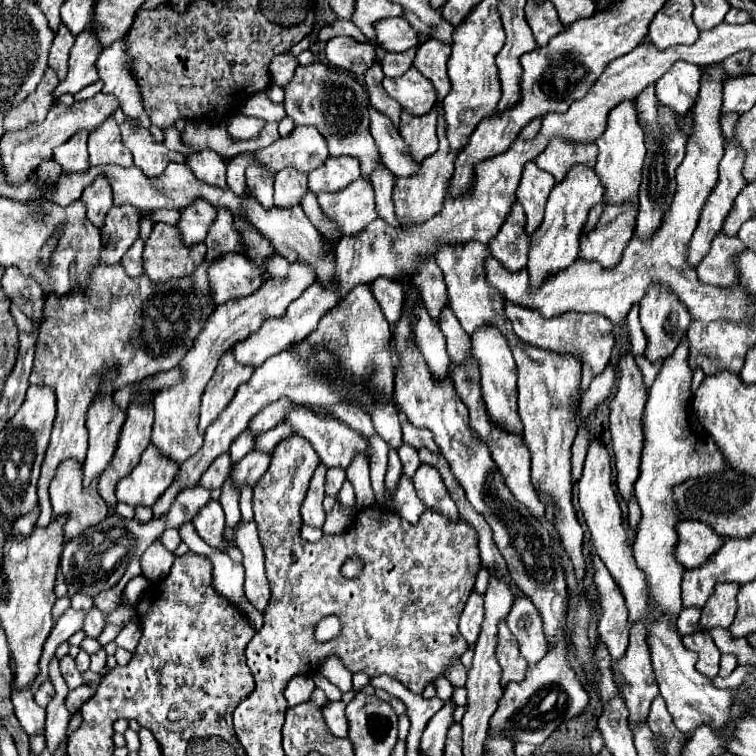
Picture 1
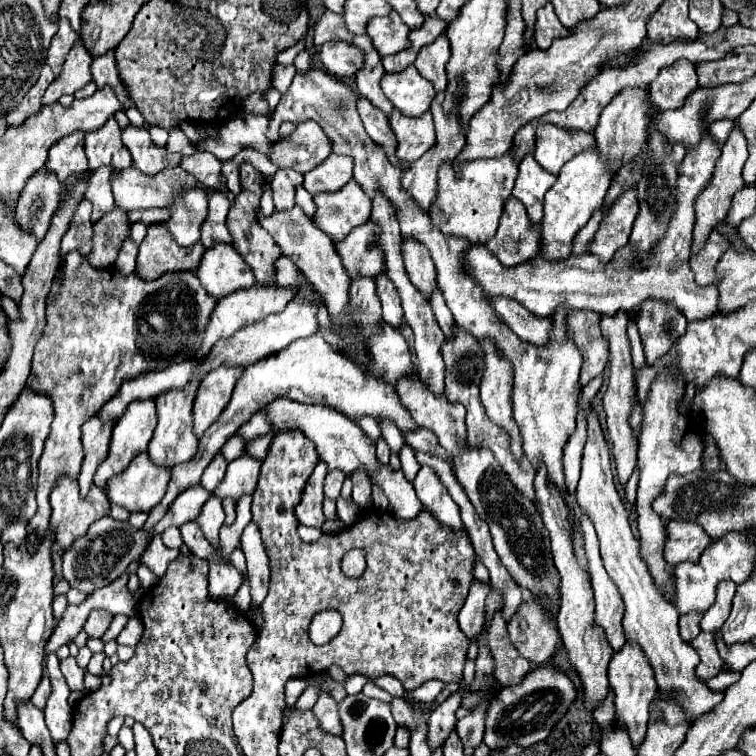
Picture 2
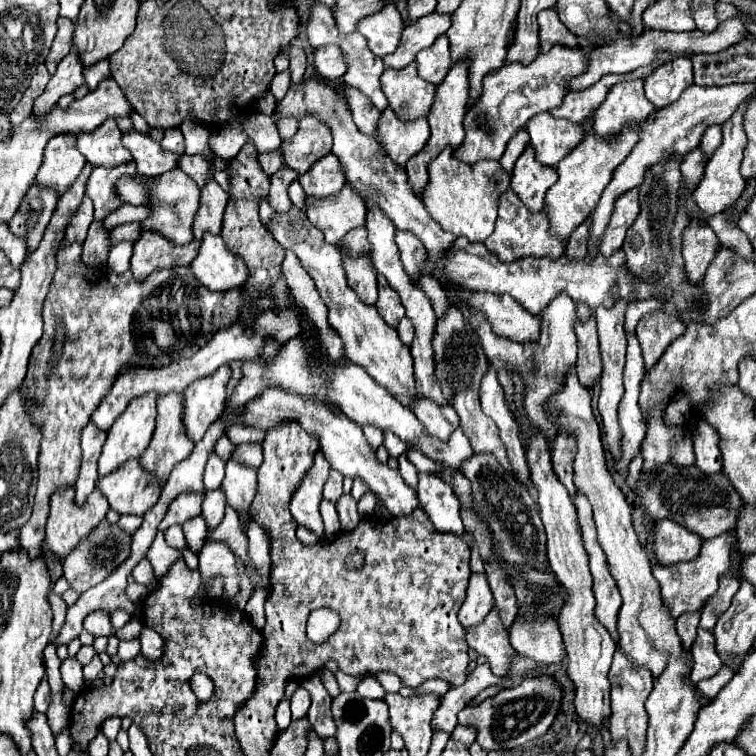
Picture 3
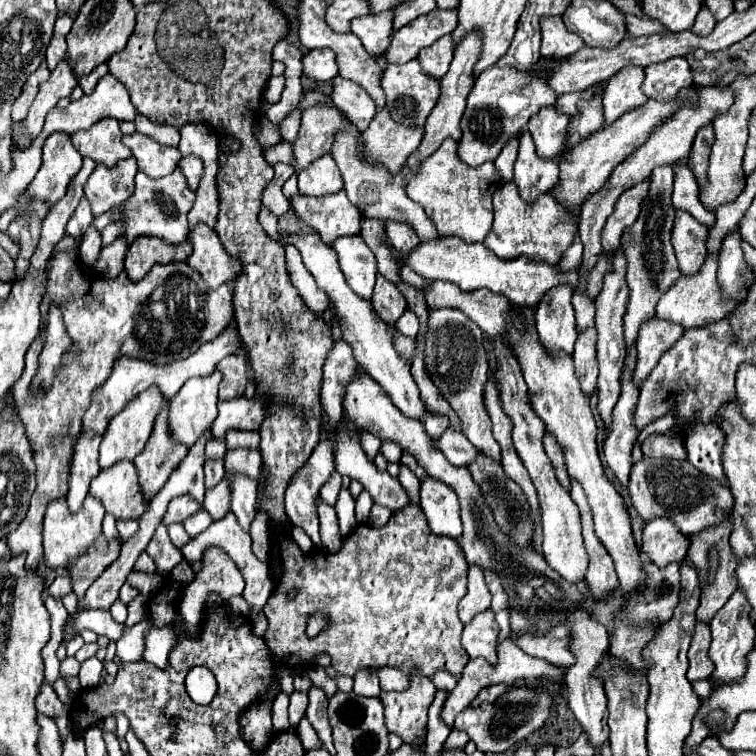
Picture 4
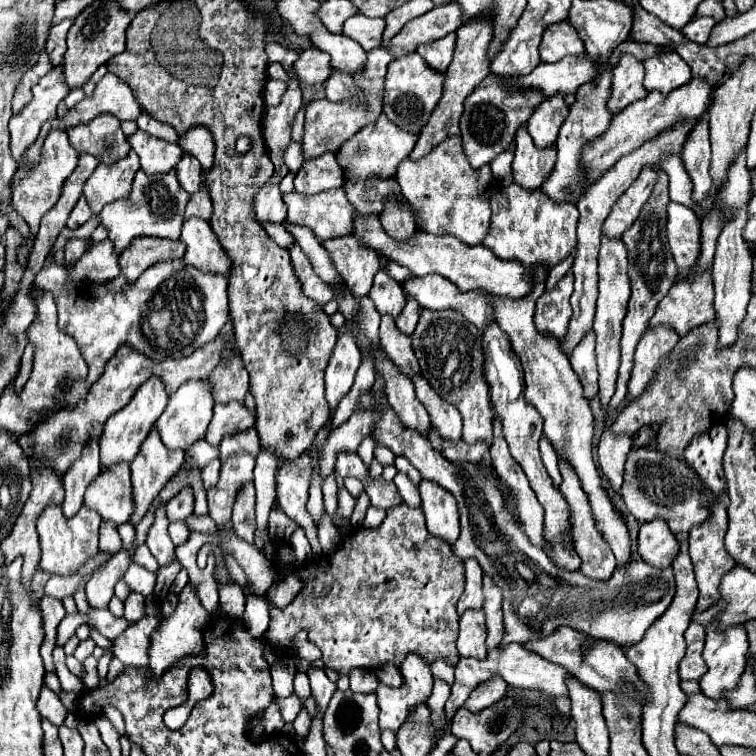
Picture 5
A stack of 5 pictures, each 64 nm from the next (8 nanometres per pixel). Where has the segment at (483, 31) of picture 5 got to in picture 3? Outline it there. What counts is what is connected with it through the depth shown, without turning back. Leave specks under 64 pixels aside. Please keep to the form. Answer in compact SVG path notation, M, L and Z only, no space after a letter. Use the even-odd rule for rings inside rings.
M462 58L458 60L448 76L442 80L442 84L438 86L436 90L436 100L434 100L434 106L428 114L428 122L430 122L430 138L426 142L426 146L414 156L410 158L410 162L406 162L406 174L408 174L408 182L410 186L418 192L422 190L422 186L426 184L428 176L426 176L426 166L428 162L438 156L442 152L444 146L452 146L452 148L458 148L464 140L464 128L462 128L462 120L464 120L464 114L466 114L466 108L468 108L468 94L470 94L470 84L468 84L468 58Z

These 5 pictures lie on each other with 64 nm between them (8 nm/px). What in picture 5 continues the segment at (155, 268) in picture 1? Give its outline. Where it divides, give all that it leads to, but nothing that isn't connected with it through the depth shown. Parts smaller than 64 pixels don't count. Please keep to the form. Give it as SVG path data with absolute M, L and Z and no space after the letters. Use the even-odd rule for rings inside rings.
M134 238L126 250L122 250L118 264L120 272L128 278L130 284L138 280L138 276L152 264L160 260L176 260L184 256L184 244L182 242L170 242L162 238Z

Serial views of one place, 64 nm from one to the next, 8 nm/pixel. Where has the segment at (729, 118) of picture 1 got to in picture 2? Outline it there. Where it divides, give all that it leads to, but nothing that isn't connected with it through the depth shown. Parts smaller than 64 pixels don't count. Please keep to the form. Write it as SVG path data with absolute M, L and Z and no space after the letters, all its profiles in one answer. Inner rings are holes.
M732 120L714 122L714 124L710 124L710 128L708 128L708 134L710 134L710 136L714 136L714 140L716 140L716 144L718 144L718 146L722 146L722 144L726 142L726 138L728 138L728 132L730 132L730 128L732 128Z

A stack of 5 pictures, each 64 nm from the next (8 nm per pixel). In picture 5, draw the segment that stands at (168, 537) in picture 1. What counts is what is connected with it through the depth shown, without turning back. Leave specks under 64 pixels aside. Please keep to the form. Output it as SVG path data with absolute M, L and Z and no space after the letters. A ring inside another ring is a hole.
M172 522L170 528L168 528L168 532L170 532L170 538L172 538L174 546L180 546L190 536L190 528L188 528L186 522Z

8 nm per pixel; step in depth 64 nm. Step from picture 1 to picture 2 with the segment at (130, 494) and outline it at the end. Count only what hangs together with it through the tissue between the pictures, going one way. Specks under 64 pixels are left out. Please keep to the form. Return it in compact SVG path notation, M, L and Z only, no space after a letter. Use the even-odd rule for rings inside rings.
M142 452L122 474L116 474L106 482L108 500L116 506L124 506L128 512L150 512L166 492L170 470L158 468Z

